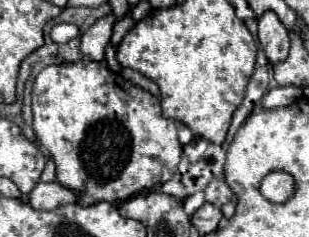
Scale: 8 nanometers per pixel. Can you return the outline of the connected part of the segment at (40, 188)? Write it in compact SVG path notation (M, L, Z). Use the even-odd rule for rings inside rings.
M37 182L37 186L31 192L31 206L37 210L53 210L65 204L75 204L79 200L79 194L71 188L61 186L59 182Z

